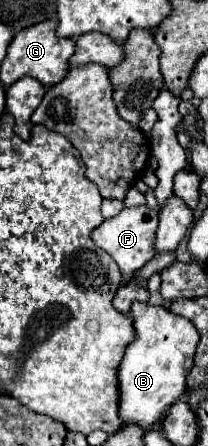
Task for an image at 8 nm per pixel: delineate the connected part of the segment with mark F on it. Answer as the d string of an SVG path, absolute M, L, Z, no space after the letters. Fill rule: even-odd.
M139 205L139 207L131 207L131 209L123 209L117 217L111 217L107 221L103 221L93 233L93 241L95 245L99 245L101 249L105 249L115 263L121 269L121 275L125 281L131 281L133 275L155 257L155 233L157 233L157 211L147 207L147 205Z

